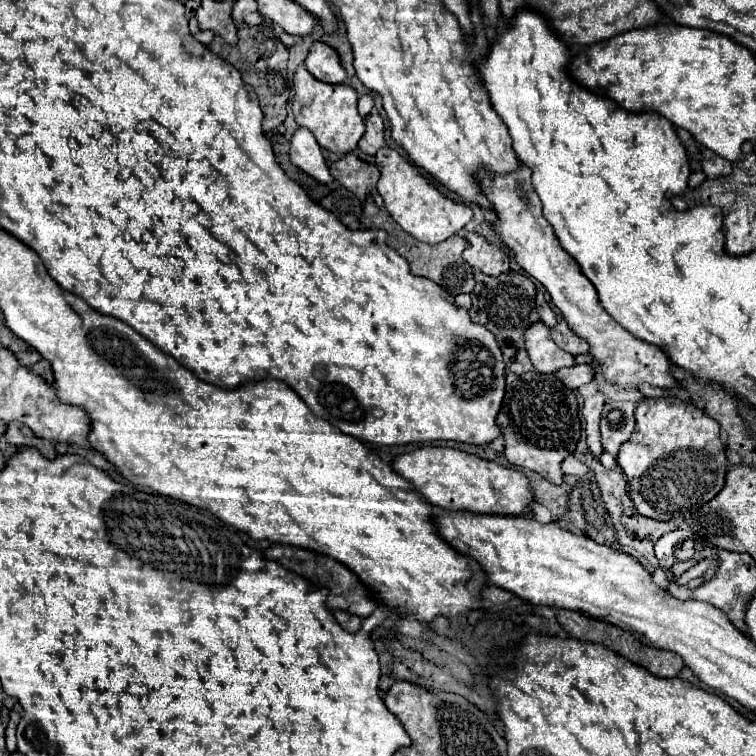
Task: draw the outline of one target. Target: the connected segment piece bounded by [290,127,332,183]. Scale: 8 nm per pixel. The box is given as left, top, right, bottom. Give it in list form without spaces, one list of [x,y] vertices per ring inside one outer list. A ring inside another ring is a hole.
[[[304,127],[296,129],[290,139],[290,161],[292,165],[300,167],[304,173],[308,173],[320,183],[332,181],[332,175],[328,171],[320,145],[316,143],[314,135]]]

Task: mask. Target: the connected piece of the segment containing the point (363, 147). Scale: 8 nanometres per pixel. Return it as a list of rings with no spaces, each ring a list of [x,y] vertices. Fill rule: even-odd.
[[[372,113],[366,117],[366,133],[360,139],[358,147],[366,155],[376,155],[378,149],[382,149],[384,143],[384,121],[378,113]]]

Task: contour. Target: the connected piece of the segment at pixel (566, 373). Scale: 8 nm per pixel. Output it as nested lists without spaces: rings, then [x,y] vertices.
[[[574,365],[574,367],[560,369],[556,375],[560,377],[560,381],[568,389],[576,391],[578,387],[582,387],[582,385],[586,385],[586,383],[590,383],[594,379],[594,369],[592,369],[592,365]]]

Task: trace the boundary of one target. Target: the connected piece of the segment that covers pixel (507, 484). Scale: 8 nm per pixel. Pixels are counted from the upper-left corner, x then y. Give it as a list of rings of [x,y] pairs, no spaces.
[[[420,447],[410,453],[404,453],[396,457],[394,469],[408,481],[416,485],[416,489],[436,507],[448,509],[448,511],[468,511],[468,513],[478,513],[478,515],[518,515],[518,517],[528,517],[530,515],[530,505],[534,501],[534,493],[530,487],[530,481],[516,469],[506,469],[498,463],[480,459],[476,455],[468,455],[458,449],[446,449],[446,447]]]

